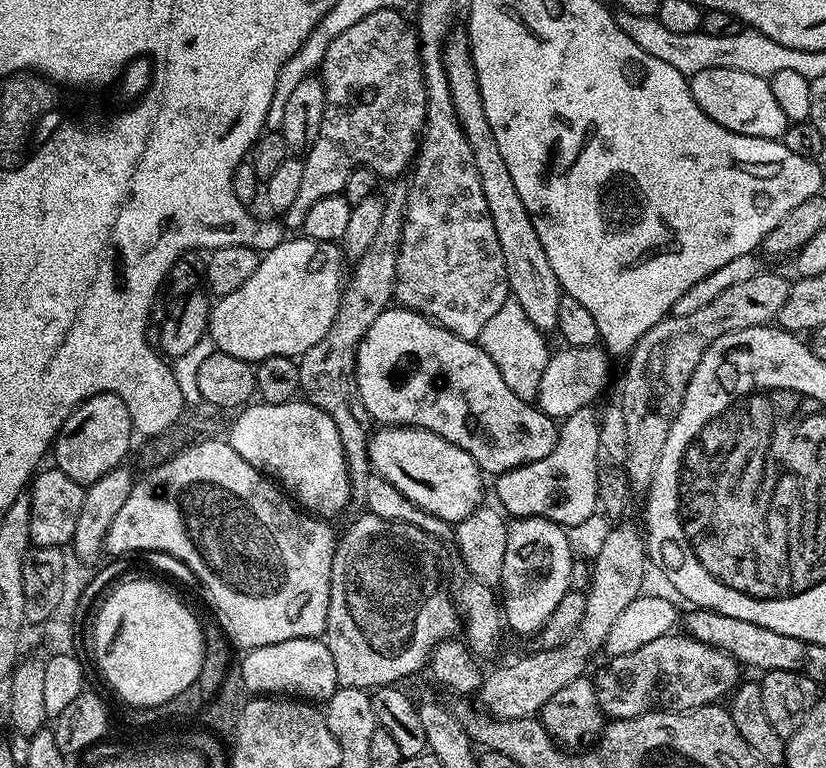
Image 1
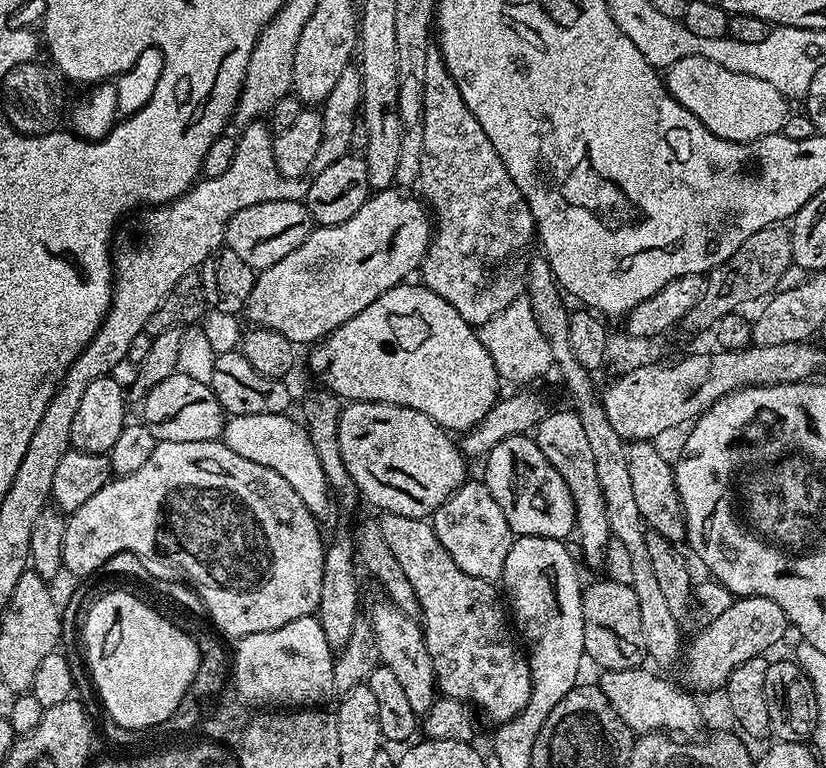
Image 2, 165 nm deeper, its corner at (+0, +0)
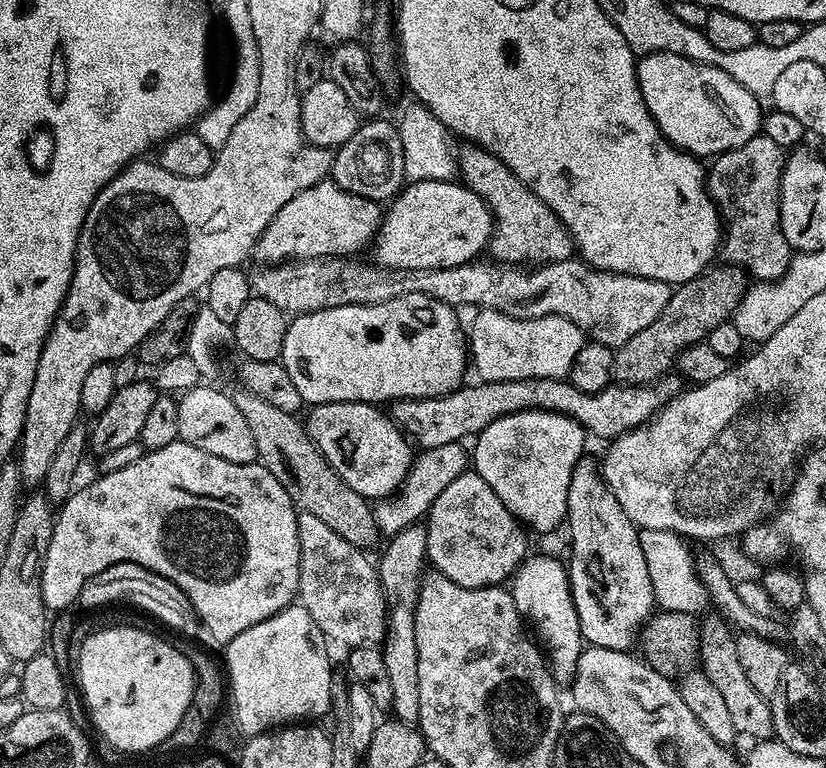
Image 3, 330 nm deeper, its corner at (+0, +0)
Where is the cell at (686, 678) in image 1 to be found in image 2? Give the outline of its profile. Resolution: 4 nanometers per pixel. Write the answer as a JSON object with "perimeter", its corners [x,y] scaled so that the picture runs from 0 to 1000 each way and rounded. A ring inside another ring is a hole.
{"perimeter":[[[916,776],[895,777],[875,799],[861,803],[857,815],[832,840],[826,854],[828,885],[839,902],[856,904],[880,892],[881,884],[901,862],[930,852],[956,823],[954,802],[939,784]]]}

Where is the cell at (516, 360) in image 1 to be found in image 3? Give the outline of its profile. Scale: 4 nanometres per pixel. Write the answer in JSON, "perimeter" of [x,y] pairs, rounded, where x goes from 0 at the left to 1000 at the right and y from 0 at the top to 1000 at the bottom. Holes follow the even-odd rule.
{"perimeter":[[[592,401],[575,408],[571,423],[564,427],[564,447],[569,454],[569,474],[582,496],[622,497],[642,492],[686,491],[700,456],[709,445],[707,432],[684,411],[657,411],[656,414],[622,414]]]}

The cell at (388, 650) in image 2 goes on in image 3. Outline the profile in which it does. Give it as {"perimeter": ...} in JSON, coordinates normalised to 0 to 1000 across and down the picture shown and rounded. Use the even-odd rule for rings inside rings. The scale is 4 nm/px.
{"perimeter":[[[363,667],[358,678],[363,712],[362,790],[372,794],[398,835],[421,839],[423,845],[459,840],[470,814],[470,796],[456,736],[379,669]]]}

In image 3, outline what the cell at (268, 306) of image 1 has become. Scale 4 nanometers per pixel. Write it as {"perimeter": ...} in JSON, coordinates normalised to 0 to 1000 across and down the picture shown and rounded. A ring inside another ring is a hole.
{"perimeter":[[[545,233],[495,238],[464,277],[453,314],[453,339],[459,348],[482,354],[570,344],[581,327],[590,324],[597,296],[591,264],[561,237]]]}

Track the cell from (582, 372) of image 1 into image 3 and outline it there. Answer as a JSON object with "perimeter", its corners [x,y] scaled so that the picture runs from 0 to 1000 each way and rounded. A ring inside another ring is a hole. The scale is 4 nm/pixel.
{"perimeter":[[[561,577],[541,578],[502,590],[499,611],[482,639],[454,658],[455,682],[466,699],[473,701],[498,682],[512,678],[523,663],[523,655],[530,648],[530,643],[535,643],[535,638],[540,638],[540,633],[545,633],[550,622],[568,613],[569,589],[565,582],[562,582]]]}

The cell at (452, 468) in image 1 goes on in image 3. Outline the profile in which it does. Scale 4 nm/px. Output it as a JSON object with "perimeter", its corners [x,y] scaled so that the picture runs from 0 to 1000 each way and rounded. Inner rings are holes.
{"perimeter":[[[438,523],[380,526],[372,535],[373,547],[367,553],[380,581],[433,643],[459,654],[476,645],[489,629],[499,611],[501,583],[469,535]]]}

